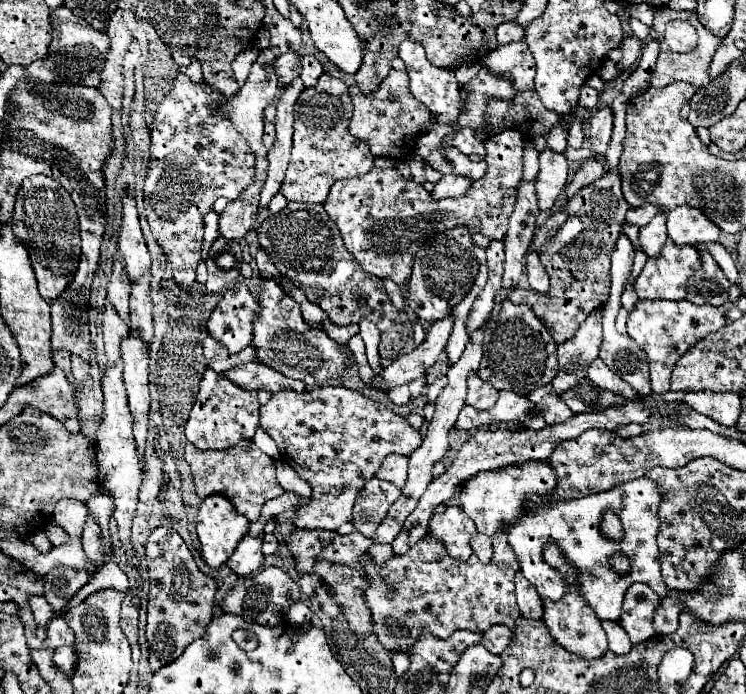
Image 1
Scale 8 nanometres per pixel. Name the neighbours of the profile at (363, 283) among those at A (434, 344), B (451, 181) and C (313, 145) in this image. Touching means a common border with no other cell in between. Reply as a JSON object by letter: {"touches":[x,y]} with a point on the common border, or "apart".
{"A":{"touches":[392,359]},"B":"apart","C":{"touches":[305,202]}}

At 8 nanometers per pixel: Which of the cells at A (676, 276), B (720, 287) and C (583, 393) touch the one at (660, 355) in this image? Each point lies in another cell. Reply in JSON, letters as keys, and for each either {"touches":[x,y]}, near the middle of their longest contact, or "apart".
{"A":{"touches":[661,299]},"B":{"touches":[689,301]},"C":"apart"}

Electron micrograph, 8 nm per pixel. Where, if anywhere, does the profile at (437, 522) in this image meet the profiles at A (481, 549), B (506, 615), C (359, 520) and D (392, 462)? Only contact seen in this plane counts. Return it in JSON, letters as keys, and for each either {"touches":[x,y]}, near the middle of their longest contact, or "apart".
{"A":{"touches":[469,541]},"B":{"touches":[446,549]},"C":"apart","D":"apart"}

